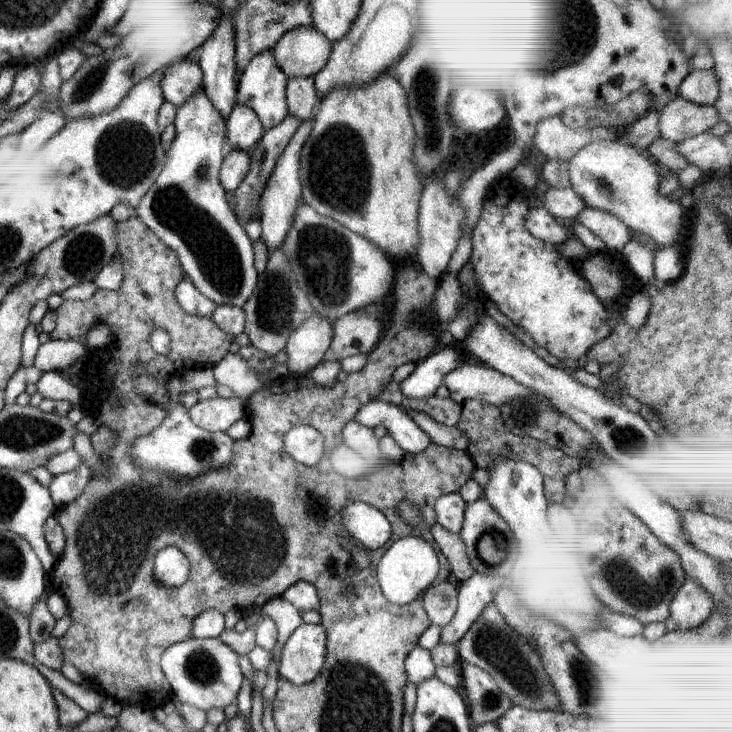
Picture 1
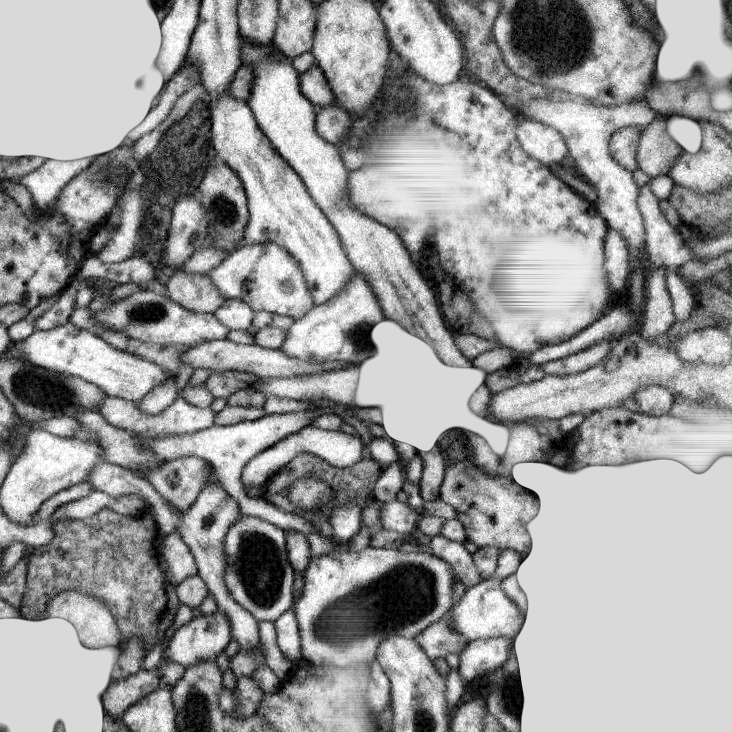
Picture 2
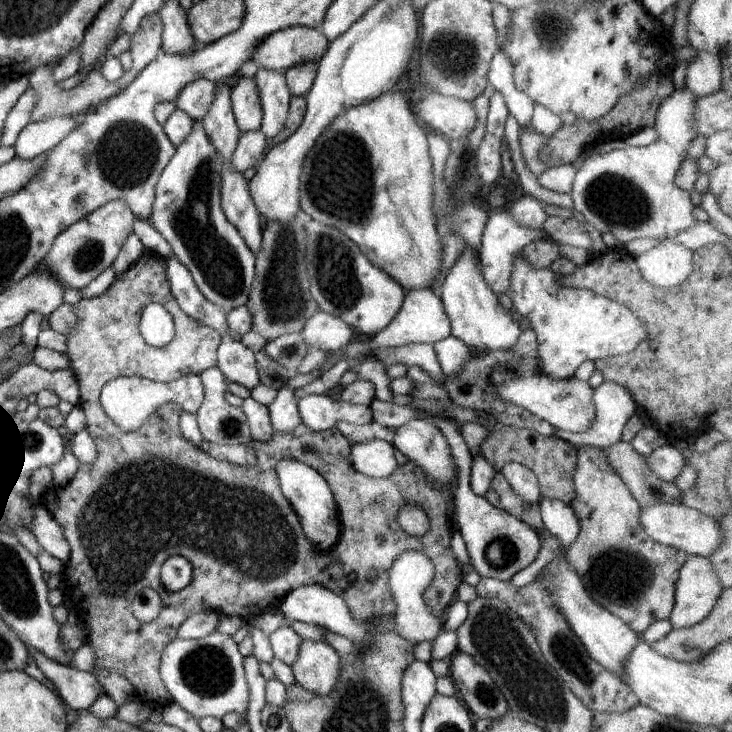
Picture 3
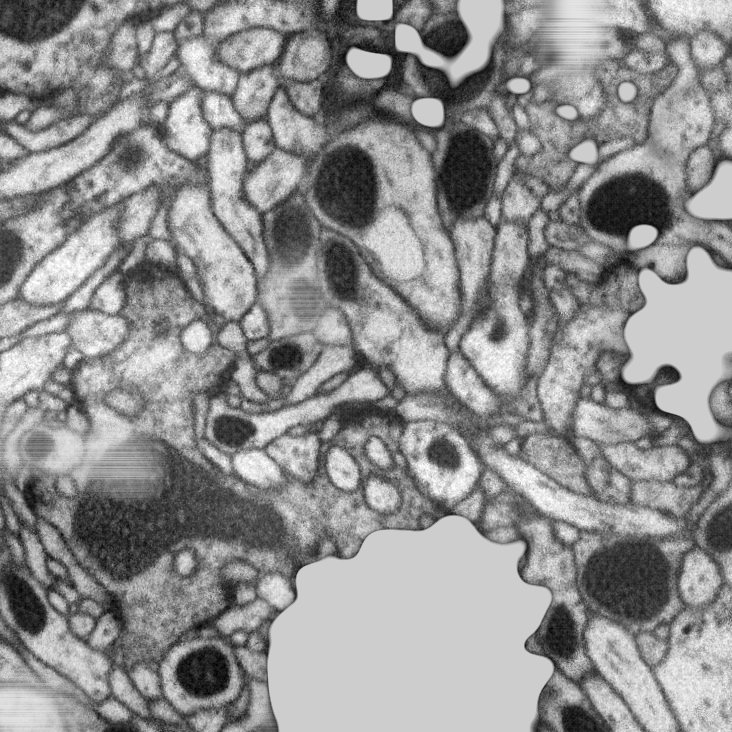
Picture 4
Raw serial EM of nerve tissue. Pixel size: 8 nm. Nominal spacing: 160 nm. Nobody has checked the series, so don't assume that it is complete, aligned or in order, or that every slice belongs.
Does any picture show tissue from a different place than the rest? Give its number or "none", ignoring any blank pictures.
none

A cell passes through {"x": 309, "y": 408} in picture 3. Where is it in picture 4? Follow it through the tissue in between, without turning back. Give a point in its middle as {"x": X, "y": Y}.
{"x": 299, "y": 458}

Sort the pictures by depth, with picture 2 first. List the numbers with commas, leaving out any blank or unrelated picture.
2, 1, 3, 4

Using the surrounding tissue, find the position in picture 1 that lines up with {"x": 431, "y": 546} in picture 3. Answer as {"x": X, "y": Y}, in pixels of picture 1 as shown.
{"x": 431, "y": 546}

